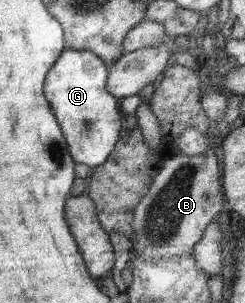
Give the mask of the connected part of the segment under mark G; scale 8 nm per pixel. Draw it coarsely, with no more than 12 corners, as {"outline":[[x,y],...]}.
{"outline":[[64,49],[44,95],[68,151],[97,167],[121,131],[108,68]]}

